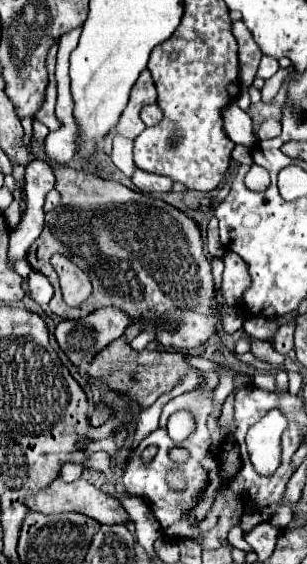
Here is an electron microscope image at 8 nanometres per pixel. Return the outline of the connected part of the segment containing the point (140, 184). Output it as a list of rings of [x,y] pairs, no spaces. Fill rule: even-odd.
[[[136,168],[136,172],[132,174],[130,180],[134,182],[134,186],[140,192],[170,192],[170,188],[172,188],[170,178],[160,176],[160,174],[150,174],[150,172],[144,172],[140,168]]]

